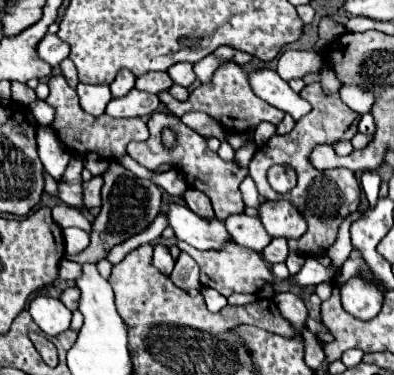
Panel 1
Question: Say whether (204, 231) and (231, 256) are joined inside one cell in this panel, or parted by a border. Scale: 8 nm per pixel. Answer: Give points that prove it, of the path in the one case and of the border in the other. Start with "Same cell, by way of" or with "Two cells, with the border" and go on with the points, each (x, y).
Two cells, with the border (179, 241), (204, 251), (222, 250), (226, 247), (227, 242), (234, 241)

